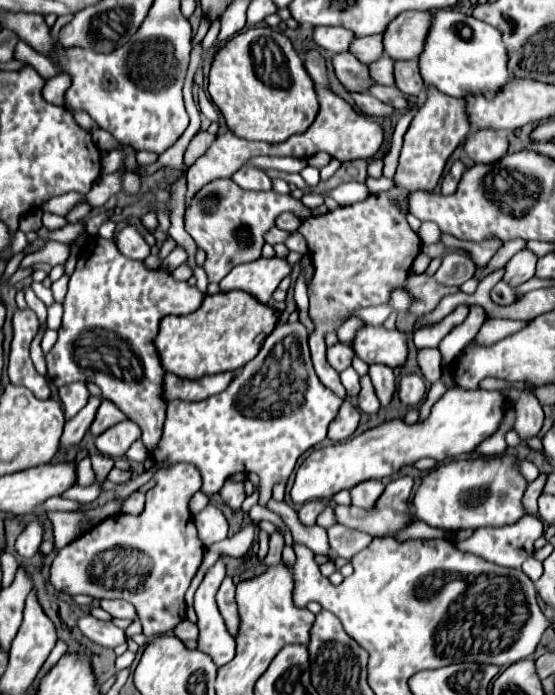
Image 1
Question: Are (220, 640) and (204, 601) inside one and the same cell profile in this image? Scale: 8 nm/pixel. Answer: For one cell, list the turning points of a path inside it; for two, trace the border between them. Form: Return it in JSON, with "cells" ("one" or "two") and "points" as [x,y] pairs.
{"cells":"one","points":[[214,621]]}

